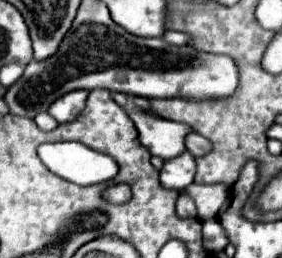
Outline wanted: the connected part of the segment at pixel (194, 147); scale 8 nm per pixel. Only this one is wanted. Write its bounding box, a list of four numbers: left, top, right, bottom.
[185,131,211,157]

